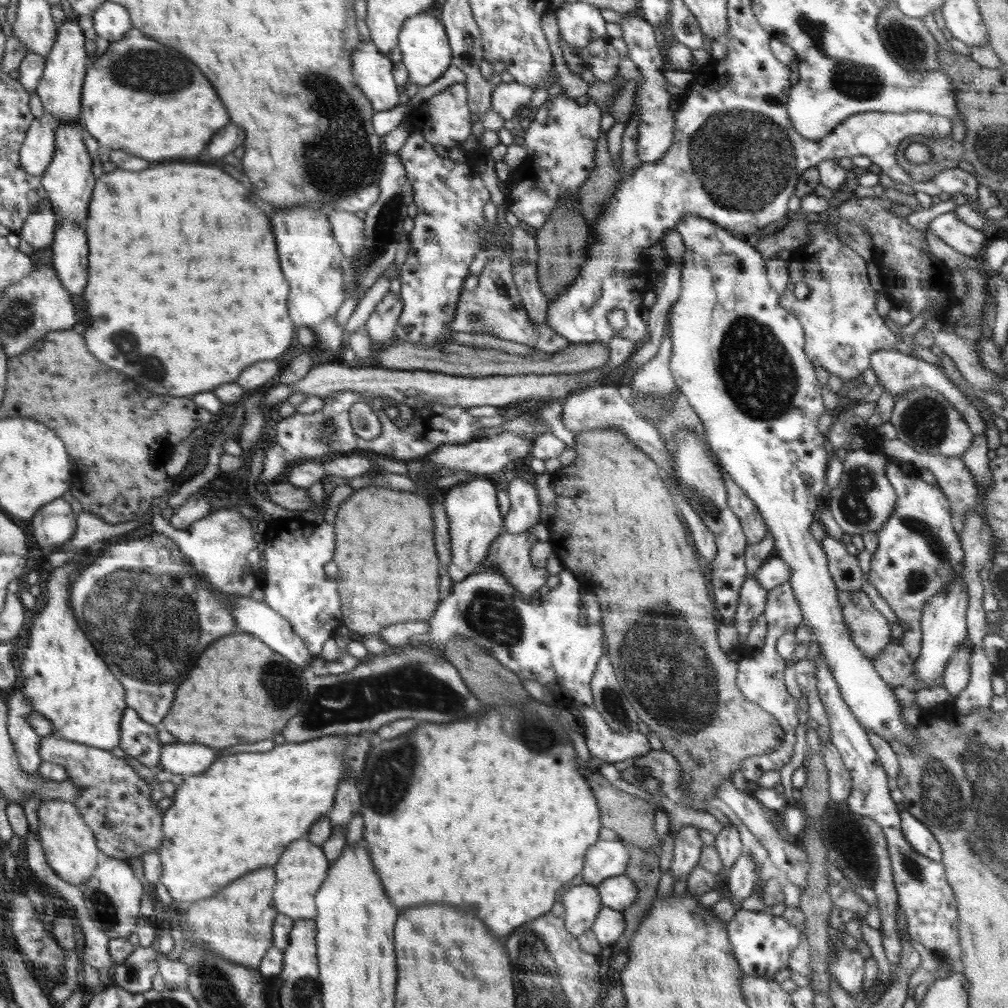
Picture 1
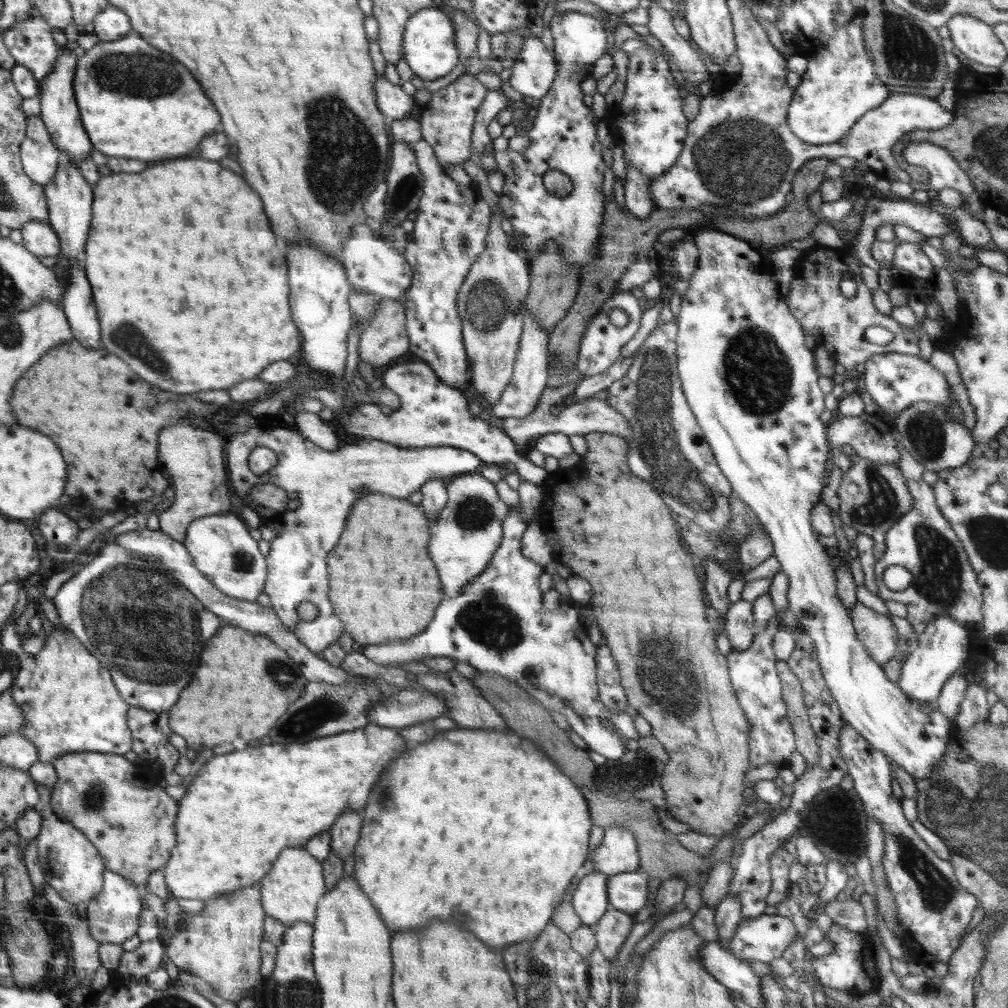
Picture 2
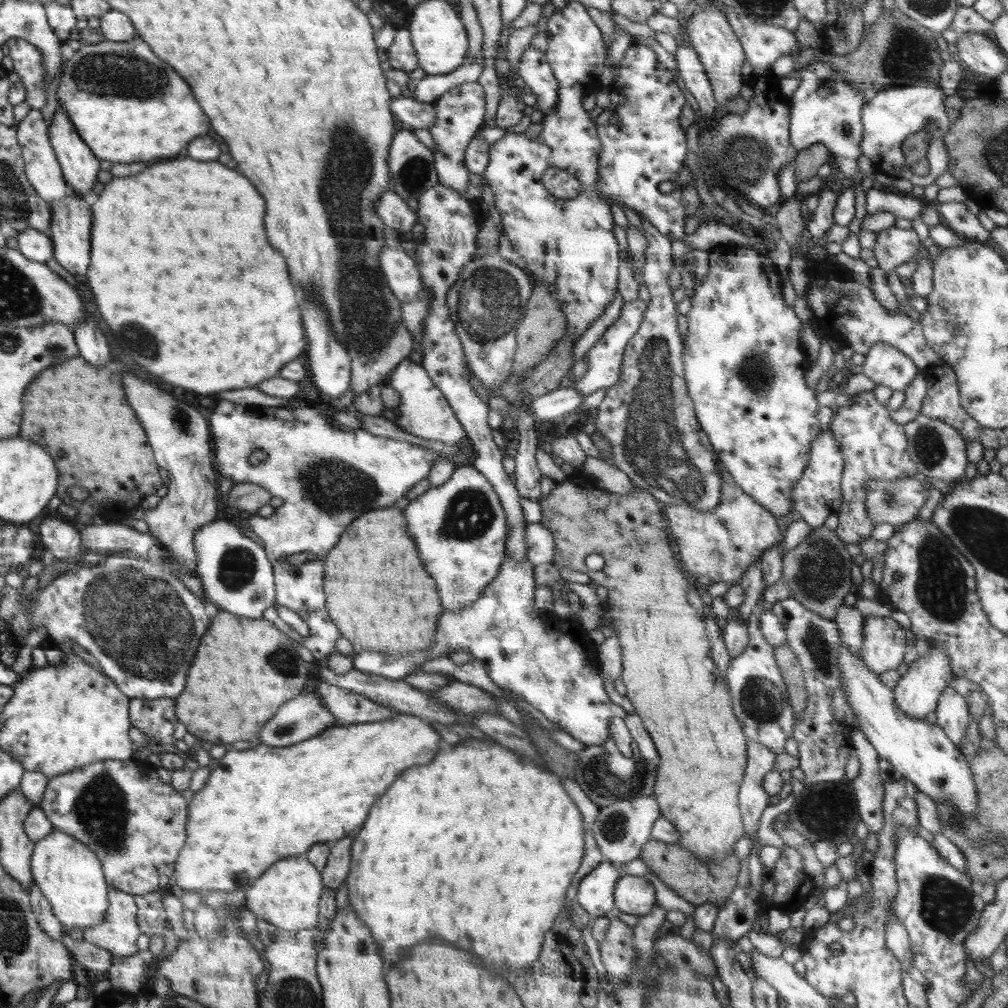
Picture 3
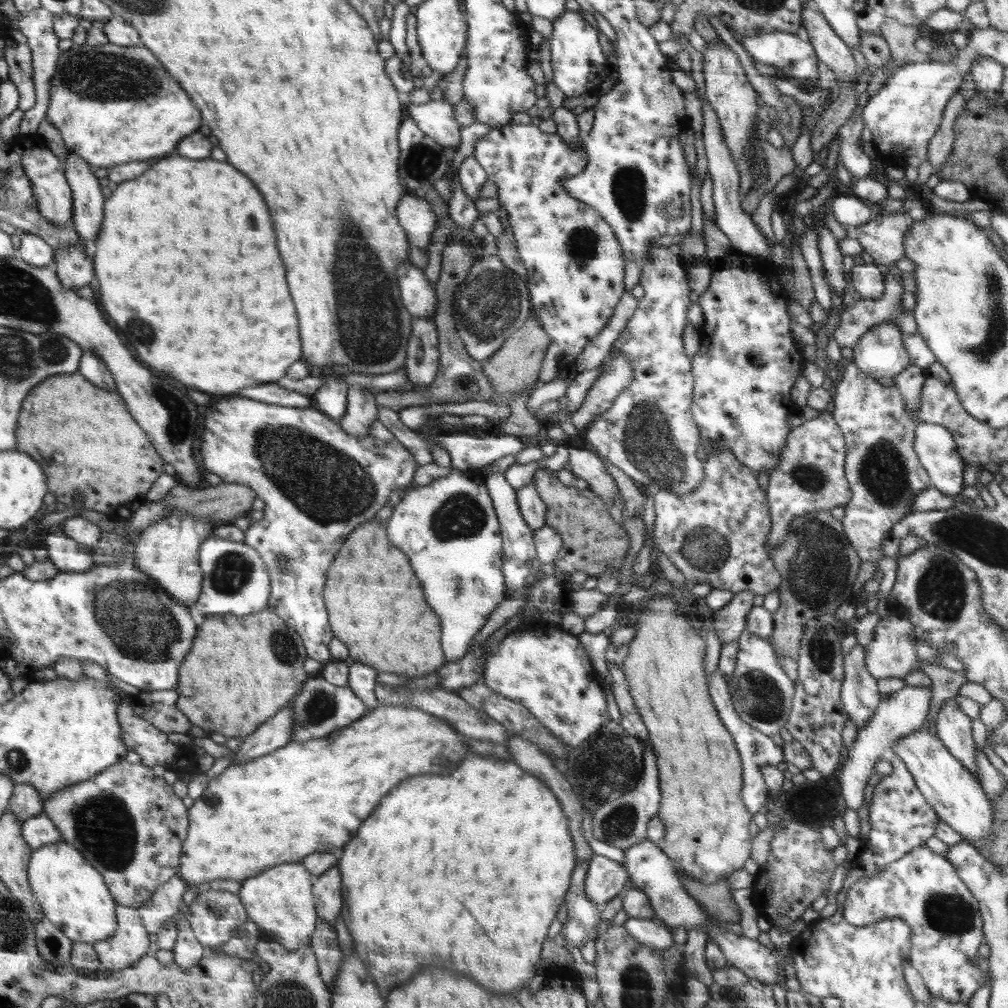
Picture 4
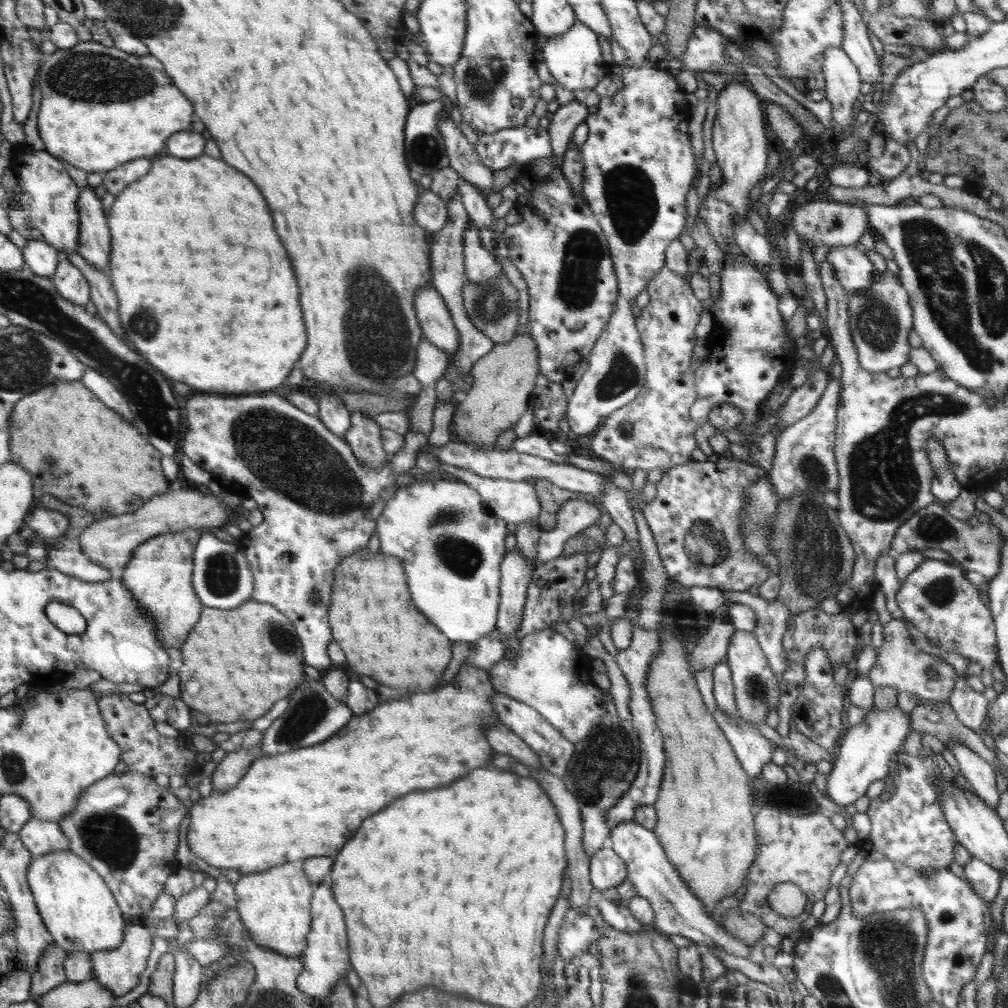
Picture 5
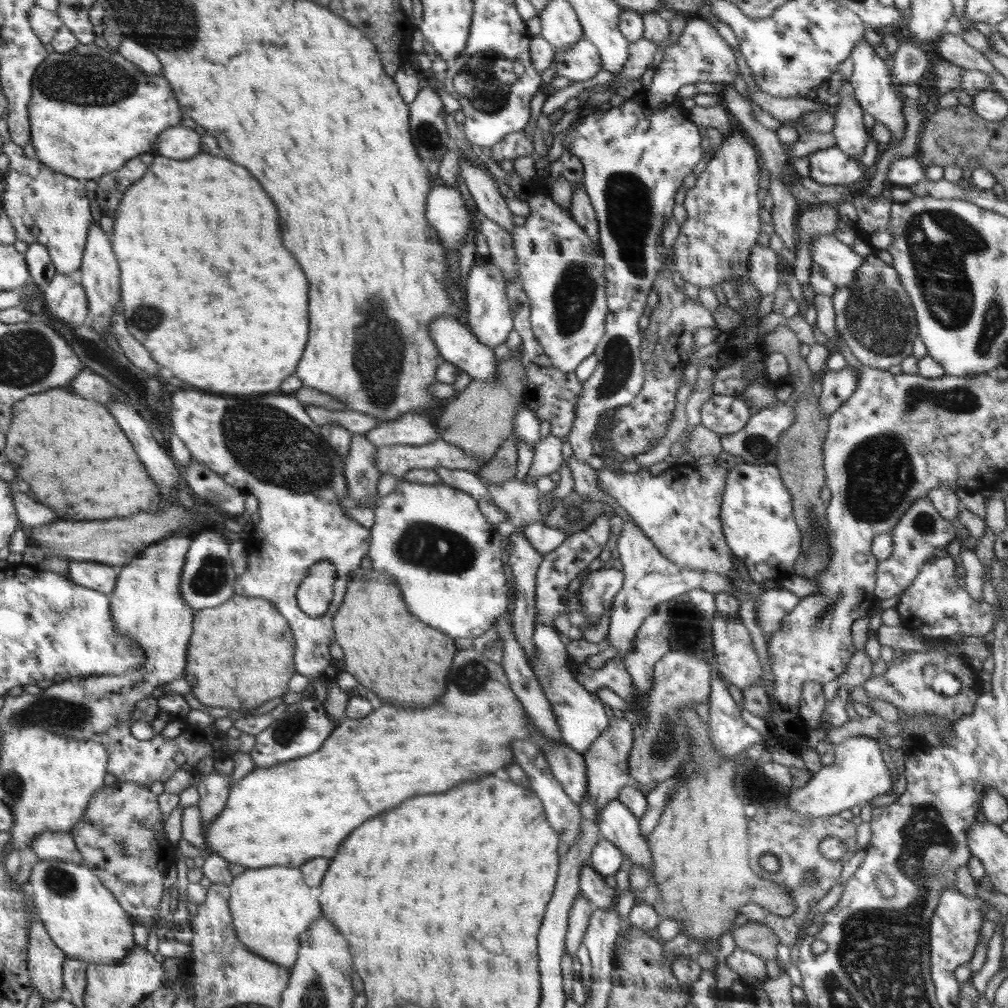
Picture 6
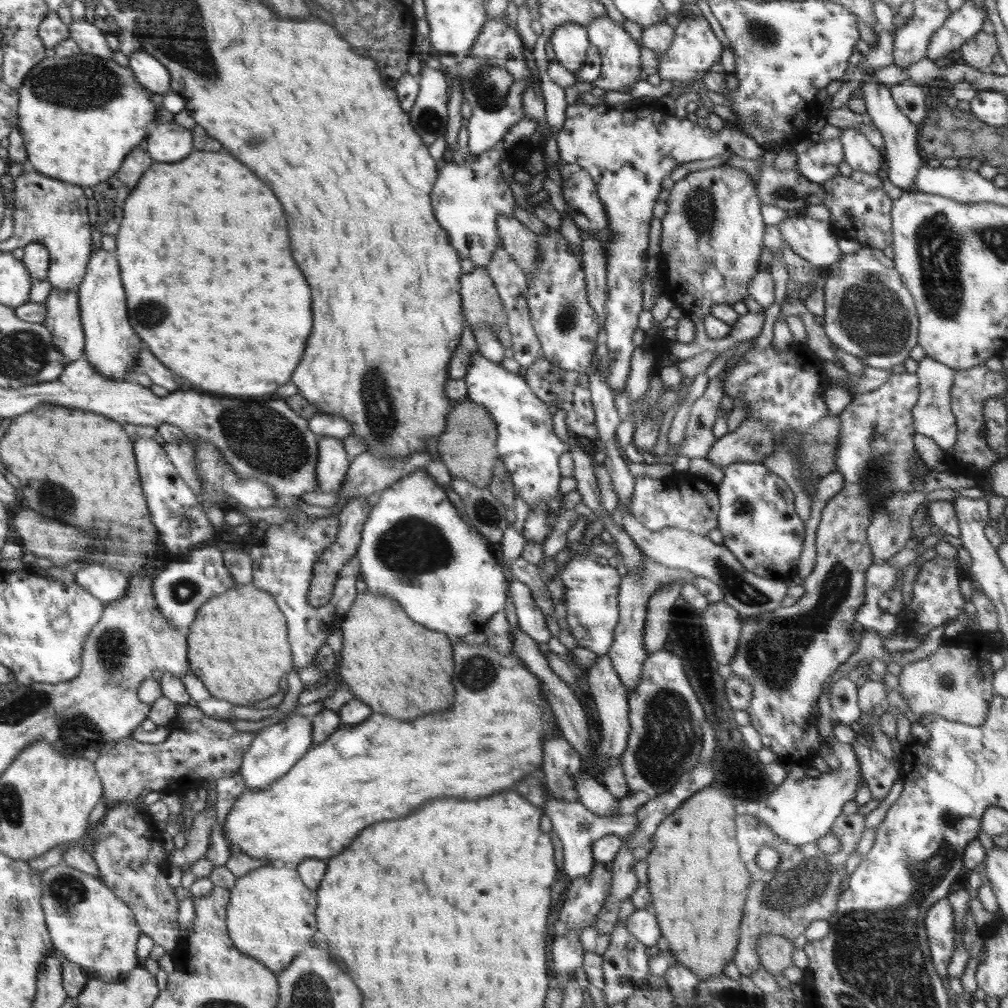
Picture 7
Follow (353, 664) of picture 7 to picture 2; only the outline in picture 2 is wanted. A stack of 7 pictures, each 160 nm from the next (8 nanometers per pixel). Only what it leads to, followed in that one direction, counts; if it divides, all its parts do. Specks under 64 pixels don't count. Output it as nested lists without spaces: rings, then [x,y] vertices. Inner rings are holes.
[[[368,493],[360,496],[351,510],[348,532],[344,532],[340,548],[336,548],[332,560],[328,560],[334,586],[331,602],[336,604],[335,615],[343,621],[355,647],[360,649],[366,645],[406,641],[419,635],[434,618],[434,608],[442,603],[442,584],[436,576],[434,562],[426,552],[431,534],[422,506],[399,497]],[[396,580],[402,586],[398,604]]]

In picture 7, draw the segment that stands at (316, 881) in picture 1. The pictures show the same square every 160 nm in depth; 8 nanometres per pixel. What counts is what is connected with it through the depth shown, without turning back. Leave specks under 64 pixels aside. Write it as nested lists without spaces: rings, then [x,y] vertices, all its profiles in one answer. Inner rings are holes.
[[[275,864],[238,877],[230,891],[227,928],[236,947],[262,961],[272,973],[286,970],[316,932],[316,892],[308,890],[296,869]]]

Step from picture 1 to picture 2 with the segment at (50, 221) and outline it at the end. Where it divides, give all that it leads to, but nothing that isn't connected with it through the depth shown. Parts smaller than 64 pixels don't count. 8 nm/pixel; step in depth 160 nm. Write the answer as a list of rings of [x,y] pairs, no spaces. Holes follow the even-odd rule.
[[[34,220],[19,228],[22,233],[24,248],[40,256],[55,256],[61,251],[60,236],[48,222]]]

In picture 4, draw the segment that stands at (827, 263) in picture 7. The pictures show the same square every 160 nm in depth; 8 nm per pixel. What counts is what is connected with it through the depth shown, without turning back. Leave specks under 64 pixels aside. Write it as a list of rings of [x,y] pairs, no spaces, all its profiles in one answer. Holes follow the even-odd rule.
[[[855,264],[851,270],[849,284],[860,294],[862,299],[875,299],[885,291],[885,278],[874,264]]]

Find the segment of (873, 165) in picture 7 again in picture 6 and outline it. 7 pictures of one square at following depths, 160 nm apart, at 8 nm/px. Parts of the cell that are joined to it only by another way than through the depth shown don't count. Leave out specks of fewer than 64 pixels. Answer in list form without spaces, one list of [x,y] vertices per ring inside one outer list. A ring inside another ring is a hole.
[[[848,79],[843,82],[838,93],[843,99],[834,113],[835,125],[831,133],[835,136],[835,146],[860,162],[870,138],[868,120],[860,104],[851,98],[854,89]]]

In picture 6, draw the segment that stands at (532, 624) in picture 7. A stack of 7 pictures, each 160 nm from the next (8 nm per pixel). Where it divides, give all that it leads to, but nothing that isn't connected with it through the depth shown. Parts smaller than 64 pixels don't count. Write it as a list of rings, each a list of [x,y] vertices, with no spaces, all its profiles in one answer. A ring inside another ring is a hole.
[[[534,623],[533,637],[537,648],[537,656],[533,662],[533,670],[538,677],[544,694],[556,717],[557,727],[560,729],[562,740],[576,752],[584,753],[599,737],[599,734],[610,722],[596,692],[588,692],[572,676],[570,663],[574,663],[566,646],[560,641],[559,632],[553,625]]]

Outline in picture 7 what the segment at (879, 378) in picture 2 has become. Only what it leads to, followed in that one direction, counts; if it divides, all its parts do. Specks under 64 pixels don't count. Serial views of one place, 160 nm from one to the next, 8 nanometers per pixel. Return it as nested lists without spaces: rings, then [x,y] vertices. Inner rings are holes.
[[[862,247],[854,253],[843,254],[838,262],[835,262],[830,268],[824,285],[824,300],[825,300],[825,312],[823,316],[823,327],[826,336],[835,344],[838,348],[842,349],[850,355],[856,356],[863,364],[871,368],[878,368],[880,370],[891,370],[893,366],[899,365],[909,358],[910,351],[917,345],[919,318],[916,314],[916,307],[909,293],[909,290],[902,284],[899,272],[894,266],[894,261],[891,258],[886,257],[882,250],[873,249],[868,247]]]

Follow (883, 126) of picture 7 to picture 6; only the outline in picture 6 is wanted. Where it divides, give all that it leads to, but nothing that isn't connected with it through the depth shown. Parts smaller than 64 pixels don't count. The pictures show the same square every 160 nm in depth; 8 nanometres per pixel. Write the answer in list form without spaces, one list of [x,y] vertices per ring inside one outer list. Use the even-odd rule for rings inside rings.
[[[863,38],[857,42],[849,56],[853,60],[853,73],[849,78],[849,82],[853,86],[854,95],[858,103],[863,108],[864,116],[868,121],[881,122],[890,130],[891,142],[898,142],[904,138],[906,122],[903,117],[902,105],[900,97],[894,93],[891,84],[891,74],[888,67],[879,55],[868,45]]]

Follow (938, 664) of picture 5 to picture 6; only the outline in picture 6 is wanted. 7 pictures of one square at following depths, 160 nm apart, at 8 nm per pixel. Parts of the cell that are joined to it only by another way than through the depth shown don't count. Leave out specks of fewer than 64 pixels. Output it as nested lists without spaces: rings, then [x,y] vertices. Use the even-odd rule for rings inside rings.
[[[896,649],[895,651],[894,660],[888,663],[887,670],[882,675],[872,676],[863,684],[870,699],[881,698],[890,702],[907,717],[932,713],[954,723],[974,712],[977,698],[982,694],[981,682],[977,676],[977,671],[966,662],[962,654],[955,655],[935,649],[922,652],[908,651],[905,652],[906,658],[901,660],[903,652]],[[930,662],[937,662],[937,664],[942,662],[944,670],[948,670],[961,680],[962,687],[955,696],[945,696],[935,692],[928,683],[920,678],[922,668]]]

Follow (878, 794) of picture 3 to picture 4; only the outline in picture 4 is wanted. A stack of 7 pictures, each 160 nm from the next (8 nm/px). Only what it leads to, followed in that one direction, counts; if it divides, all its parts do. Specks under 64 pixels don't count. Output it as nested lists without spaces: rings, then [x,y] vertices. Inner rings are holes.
[[[857,644],[843,657],[844,680],[841,701],[857,732],[861,731],[880,704],[881,694],[874,678],[865,665],[866,650]]]

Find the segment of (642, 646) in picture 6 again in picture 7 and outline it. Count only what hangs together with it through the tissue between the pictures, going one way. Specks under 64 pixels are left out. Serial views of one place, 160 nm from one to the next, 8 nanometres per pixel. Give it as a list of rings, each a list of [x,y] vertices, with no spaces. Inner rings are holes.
[[[670,581],[661,584],[650,595],[644,633],[647,656],[664,646],[669,631],[670,609],[681,596],[682,585],[682,581]]]

